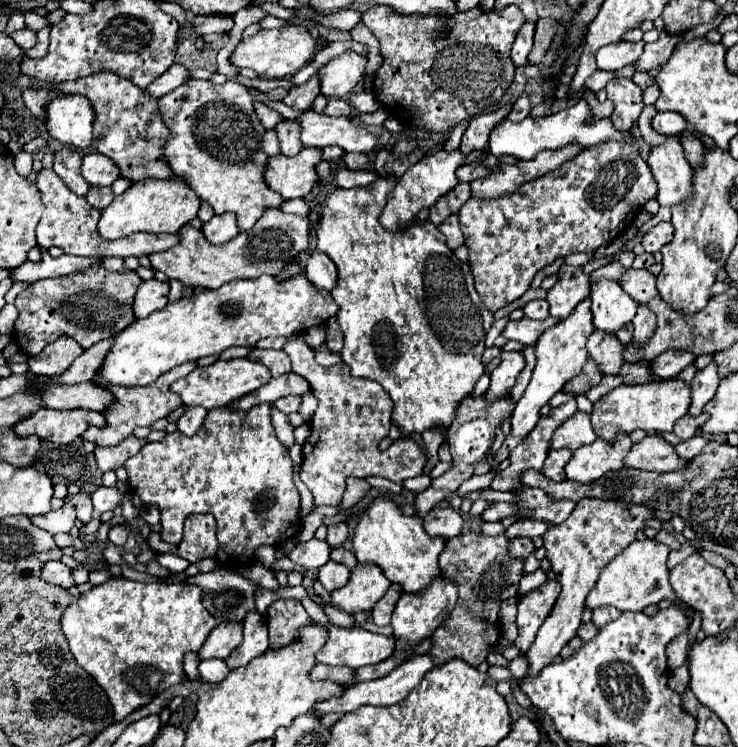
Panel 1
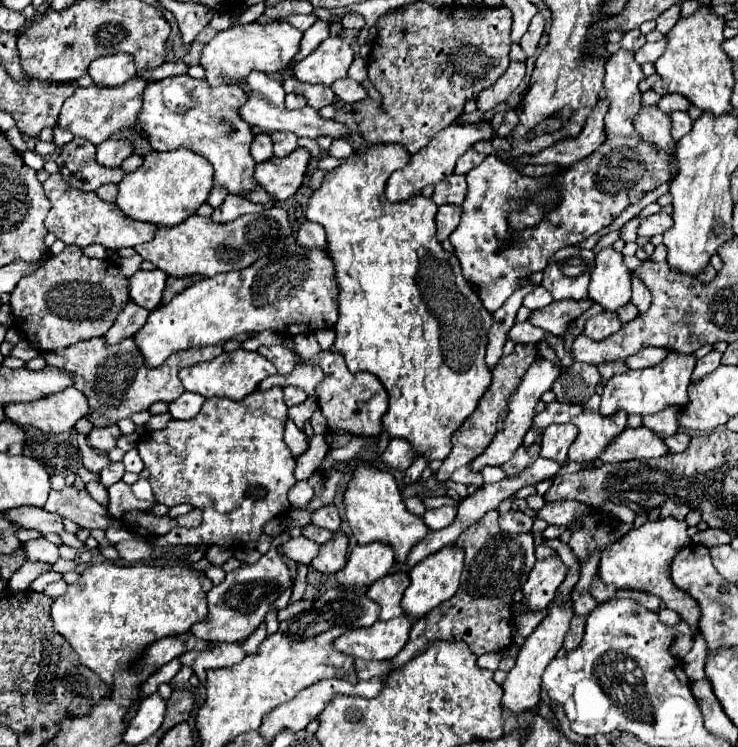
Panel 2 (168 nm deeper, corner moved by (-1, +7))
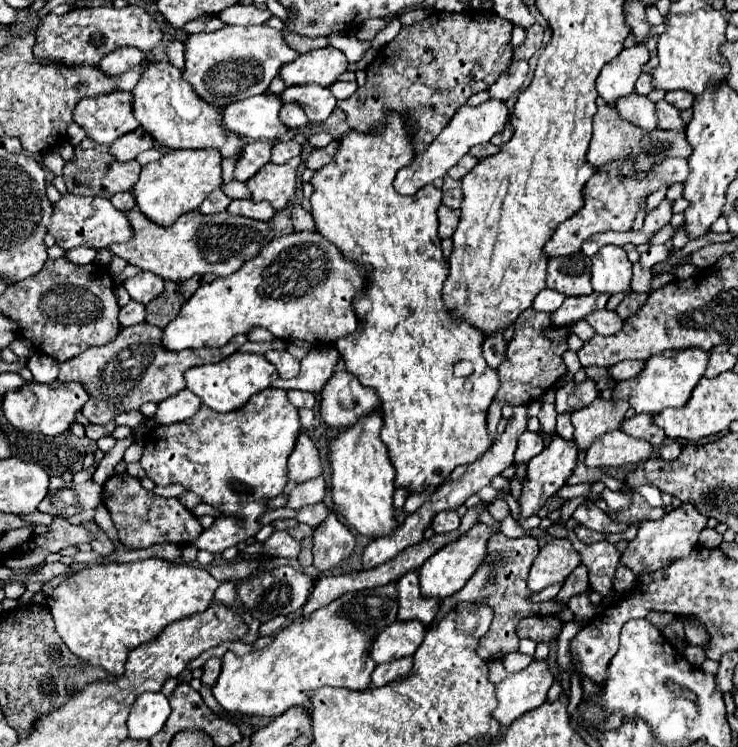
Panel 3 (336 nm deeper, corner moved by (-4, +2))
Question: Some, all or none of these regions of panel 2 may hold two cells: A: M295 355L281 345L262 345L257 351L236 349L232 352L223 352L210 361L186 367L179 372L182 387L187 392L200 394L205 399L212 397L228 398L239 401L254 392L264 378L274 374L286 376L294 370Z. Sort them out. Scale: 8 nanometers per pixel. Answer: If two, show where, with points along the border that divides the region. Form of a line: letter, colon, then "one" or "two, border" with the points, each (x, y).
A: two, border (256, 351), (263, 355), (277, 372)

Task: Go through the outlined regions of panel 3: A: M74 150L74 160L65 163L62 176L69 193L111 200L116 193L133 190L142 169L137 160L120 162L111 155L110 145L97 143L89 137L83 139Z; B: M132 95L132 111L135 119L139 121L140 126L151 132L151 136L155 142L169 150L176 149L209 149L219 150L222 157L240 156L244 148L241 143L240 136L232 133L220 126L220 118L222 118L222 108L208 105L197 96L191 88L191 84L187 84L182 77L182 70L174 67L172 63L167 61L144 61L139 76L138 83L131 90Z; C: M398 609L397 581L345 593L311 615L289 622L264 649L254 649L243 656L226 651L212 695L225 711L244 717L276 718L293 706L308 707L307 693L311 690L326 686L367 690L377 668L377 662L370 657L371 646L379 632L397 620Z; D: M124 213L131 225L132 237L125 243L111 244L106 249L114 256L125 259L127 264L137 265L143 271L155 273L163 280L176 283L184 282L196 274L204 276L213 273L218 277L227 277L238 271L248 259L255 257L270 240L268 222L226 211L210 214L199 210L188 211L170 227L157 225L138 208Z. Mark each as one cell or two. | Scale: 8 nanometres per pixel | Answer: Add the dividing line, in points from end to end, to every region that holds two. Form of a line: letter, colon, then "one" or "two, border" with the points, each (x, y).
A: one
B: one
C: one
D: one

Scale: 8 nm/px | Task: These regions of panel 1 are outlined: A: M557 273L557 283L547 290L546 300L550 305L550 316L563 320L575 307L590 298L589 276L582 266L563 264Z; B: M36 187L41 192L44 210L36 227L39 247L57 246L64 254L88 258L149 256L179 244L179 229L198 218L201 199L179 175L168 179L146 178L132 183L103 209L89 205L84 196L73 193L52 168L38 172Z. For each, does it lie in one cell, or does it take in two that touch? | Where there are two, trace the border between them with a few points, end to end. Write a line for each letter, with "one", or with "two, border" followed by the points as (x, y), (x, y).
A: one
B: two, border (102, 212), (97, 220), (97, 231), (104, 239), (117, 239), (138, 231), (177, 234)

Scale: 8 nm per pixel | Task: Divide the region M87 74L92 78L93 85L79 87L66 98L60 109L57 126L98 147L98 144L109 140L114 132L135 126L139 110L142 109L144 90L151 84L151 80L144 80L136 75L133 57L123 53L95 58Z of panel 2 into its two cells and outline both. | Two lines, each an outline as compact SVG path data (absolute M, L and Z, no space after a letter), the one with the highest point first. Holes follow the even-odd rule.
M111 54L95 58L88 68L87 74L92 78L93 85L102 88L124 86L127 80L137 76L137 70L130 54Z
M137 75L127 80L124 86L117 88L102 88L95 85L87 88L79 87L63 102L57 126L98 147L98 144L109 140L114 132L128 130L129 127L135 126L139 110L142 109L143 93L148 84L151 84L151 80L144 80Z

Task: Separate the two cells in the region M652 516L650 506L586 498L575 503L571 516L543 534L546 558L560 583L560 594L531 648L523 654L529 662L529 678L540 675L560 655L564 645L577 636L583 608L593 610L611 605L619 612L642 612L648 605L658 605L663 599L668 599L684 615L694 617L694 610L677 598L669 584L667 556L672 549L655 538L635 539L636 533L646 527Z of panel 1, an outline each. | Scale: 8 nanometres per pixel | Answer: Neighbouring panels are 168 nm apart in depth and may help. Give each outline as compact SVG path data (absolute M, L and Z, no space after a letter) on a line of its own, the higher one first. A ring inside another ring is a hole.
M586 498L575 503L571 516L562 523L554 524L554 528L543 534L546 558L551 562L555 578L560 583L560 594L543 626L539 628L531 648L523 654L529 662L529 678L540 675L542 670L560 655L564 645L577 636L587 595L595 587L602 570L610 561L615 560L619 553L624 552L632 541L636 541L636 533L646 527L647 520L651 520L652 516L650 506Z
M655 538L632 541L624 552L619 553L619 556L602 570L595 587L587 595L586 608L593 610L611 605L619 609L619 612L642 612L648 605L658 605L663 599L668 599L676 608L680 608L684 615L694 617L694 610L677 598L669 584L667 556L671 551L668 545L656 541Z

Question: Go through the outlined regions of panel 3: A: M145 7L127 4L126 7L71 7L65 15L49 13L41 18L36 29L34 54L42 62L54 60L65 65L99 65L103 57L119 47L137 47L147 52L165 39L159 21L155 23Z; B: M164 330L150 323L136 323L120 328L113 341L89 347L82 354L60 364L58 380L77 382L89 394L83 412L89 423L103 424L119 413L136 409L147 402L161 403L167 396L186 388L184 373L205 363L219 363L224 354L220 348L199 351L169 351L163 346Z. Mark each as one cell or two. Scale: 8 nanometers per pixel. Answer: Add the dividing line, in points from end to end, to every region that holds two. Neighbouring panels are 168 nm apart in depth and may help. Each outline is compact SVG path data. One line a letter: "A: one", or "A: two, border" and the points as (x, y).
A: one
B: one

